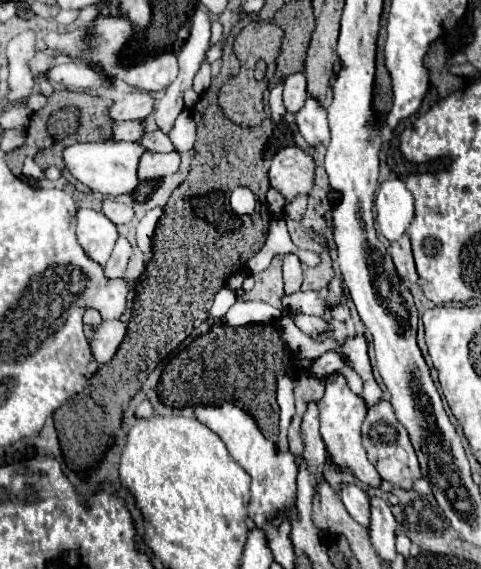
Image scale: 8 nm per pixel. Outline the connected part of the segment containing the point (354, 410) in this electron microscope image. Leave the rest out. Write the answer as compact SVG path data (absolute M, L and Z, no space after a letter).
M338 376L326 384L326 394L318 402L318 410L320 410L320 434L326 444L326 454L328 454L330 464L338 468L340 472L348 472L356 476L360 482L372 488L380 488L382 478L378 476L376 468L368 462L364 446L362 446L362 436L360 436L360 426L366 418L366 402L354 392L350 392L344 376Z

